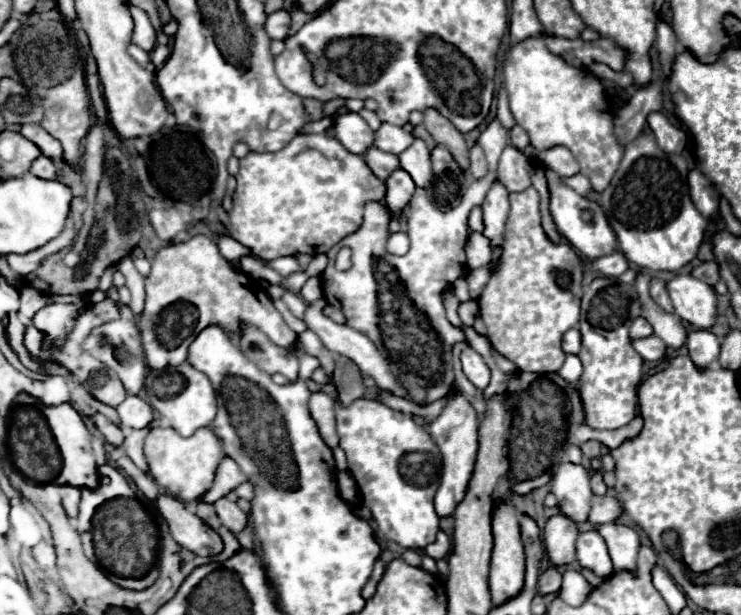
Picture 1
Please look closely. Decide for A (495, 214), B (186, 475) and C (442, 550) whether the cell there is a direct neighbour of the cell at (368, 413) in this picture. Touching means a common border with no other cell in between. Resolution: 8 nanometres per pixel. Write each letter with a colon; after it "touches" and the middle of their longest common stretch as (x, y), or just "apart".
A: apart
B: apart
C: touches (432, 542)

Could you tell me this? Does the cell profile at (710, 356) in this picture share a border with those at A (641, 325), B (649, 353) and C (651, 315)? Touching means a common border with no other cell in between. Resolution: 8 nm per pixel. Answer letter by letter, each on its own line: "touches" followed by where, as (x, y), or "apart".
A: apart
B: apart
C: touches (686, 338)

